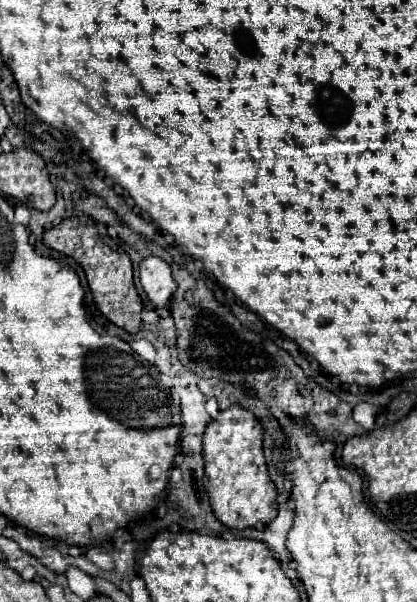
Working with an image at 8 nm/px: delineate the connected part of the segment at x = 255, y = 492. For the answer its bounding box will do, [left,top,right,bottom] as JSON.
[202,406,278,530]

